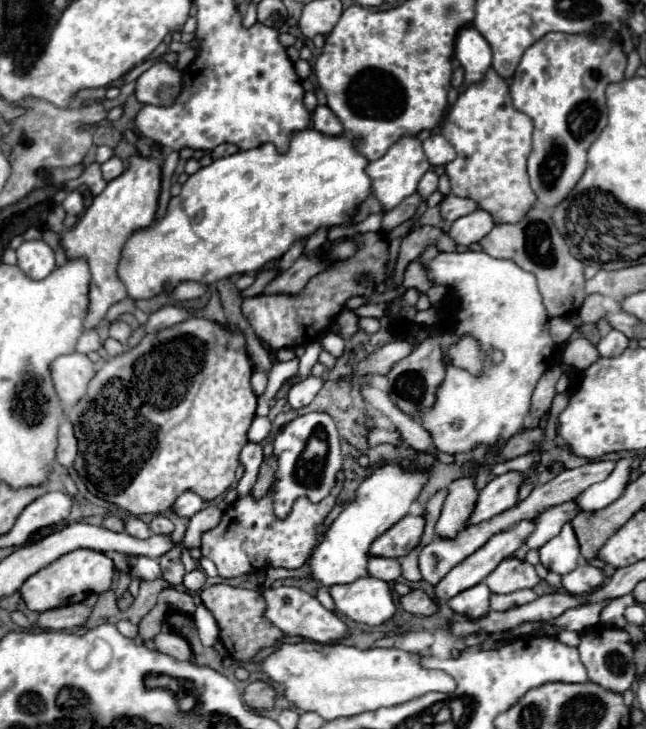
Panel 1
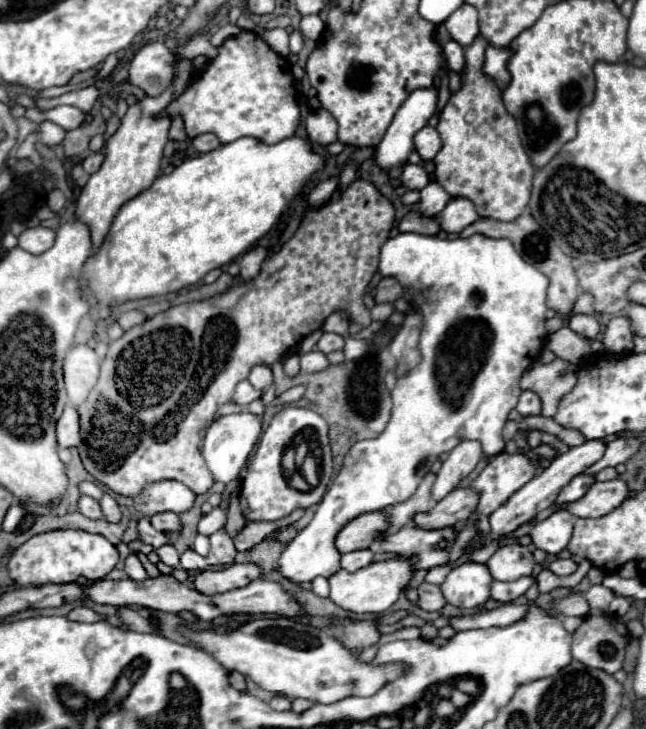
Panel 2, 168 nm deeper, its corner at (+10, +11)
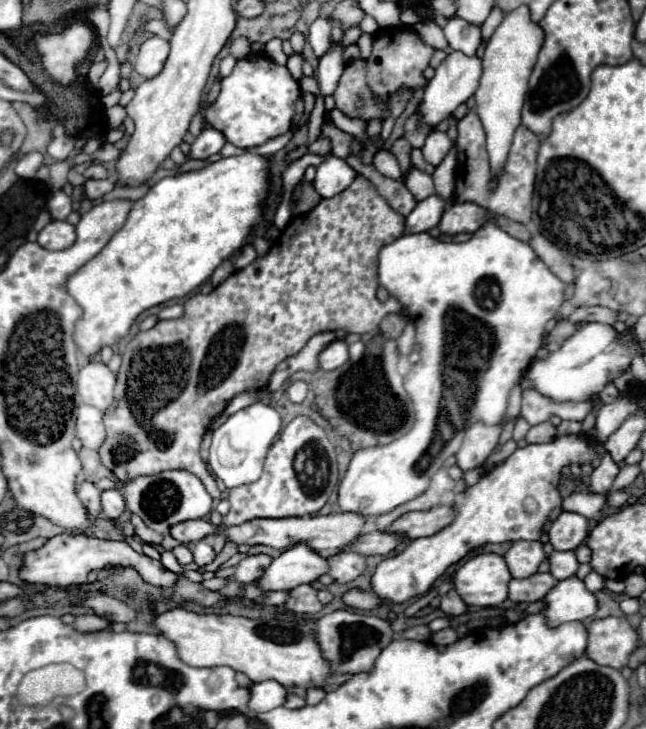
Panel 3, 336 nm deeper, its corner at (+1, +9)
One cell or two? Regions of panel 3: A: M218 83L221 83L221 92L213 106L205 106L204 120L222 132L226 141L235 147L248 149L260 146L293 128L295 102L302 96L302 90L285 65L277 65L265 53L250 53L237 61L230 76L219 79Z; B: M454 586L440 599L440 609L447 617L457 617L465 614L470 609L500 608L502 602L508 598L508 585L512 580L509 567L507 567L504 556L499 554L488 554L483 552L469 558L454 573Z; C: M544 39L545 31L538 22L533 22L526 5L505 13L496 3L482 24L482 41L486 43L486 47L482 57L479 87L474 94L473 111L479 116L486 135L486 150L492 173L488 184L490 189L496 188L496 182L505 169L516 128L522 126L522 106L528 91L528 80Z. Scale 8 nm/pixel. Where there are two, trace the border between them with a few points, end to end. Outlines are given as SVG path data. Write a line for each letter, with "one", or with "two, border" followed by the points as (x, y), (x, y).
A: one
B: two, border (453, 587), (461, 598), (470, 608)
C: two, border (506, 13), (496, 28), (485, 42)

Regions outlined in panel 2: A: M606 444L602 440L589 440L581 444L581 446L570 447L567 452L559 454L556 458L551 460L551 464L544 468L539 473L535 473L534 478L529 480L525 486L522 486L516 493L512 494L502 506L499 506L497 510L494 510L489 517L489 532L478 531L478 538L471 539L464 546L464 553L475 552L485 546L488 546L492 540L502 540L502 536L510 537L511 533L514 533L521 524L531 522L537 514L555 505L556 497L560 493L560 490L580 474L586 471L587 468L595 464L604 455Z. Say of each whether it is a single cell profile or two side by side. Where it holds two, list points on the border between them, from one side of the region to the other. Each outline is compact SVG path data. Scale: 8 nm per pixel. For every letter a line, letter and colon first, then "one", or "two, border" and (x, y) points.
A: one

